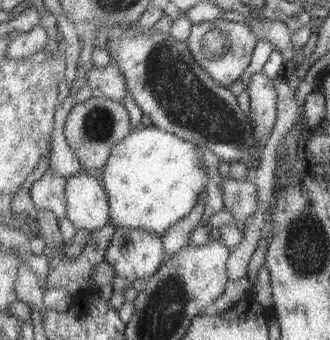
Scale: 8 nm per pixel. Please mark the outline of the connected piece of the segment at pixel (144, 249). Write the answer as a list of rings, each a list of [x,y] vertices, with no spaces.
[[[117,229],[106,248],[105,261],[114,266],[116,275],[128,279],[148,279],[165,261],[163,235],[148,229]]]

